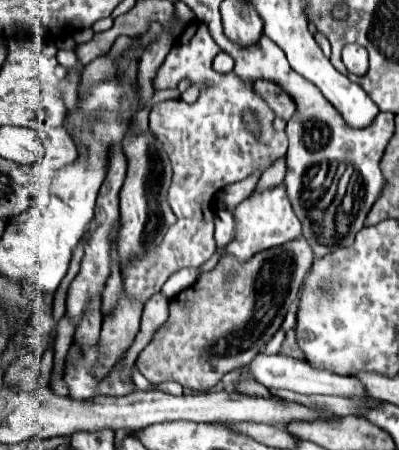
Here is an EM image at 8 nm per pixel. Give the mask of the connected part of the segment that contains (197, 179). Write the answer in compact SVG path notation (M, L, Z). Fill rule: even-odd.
M195 20L177 38L157 72L156 89L175 88L181 78L189 78L197 82L207 82L207 90L201 92L199 100L194 104L187 104L180 98L168 100L155 105L149 114L149 130L169 152L173 180L167 192L167 200L173 214L177 216L177 224L167 230L163 242L155 250L145 252L137 260L131 258L121 268L123 296L119 298L111 314L103 318L103 328L99 336L99 346L103 348L103 368L95 372L97 376L107 376L107 372L115 368L115 362L133 344L139 332L143 304L161 290L167 278L181 268L197 268L213 256L213 198L217 196L217 192L221 192L221 188L227 184L247 178L257 168L267 170L273 160L287 152L287 136L285 132L277 132L273 128L275 114L261 96L255 96L253 84L243 84L243 80L235 76L235 72L221 74L213 70L213 58L219 54L219 50L221 48L211 38L207 26ZM245 108L251 108L259 114L259 124L263 128L261 138L253 138L251 134L247 134L245 126L241 124L241 112Z

